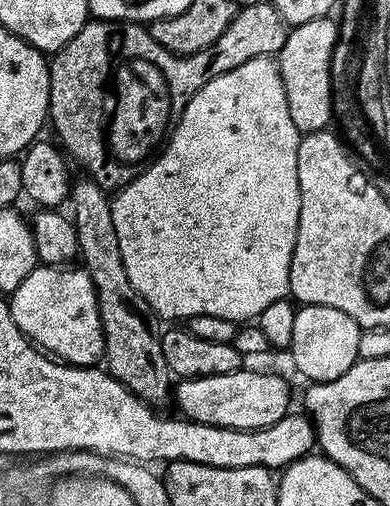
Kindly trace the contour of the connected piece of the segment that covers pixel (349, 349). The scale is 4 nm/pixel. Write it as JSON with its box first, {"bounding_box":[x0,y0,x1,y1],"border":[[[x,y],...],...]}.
{"bounding_box":[287,304,363,384],"border":[[[303,304],[297,308],[287,352],[293,355],[294,366],[306,376],[306,381],[322,384],[347,374],[347,370],[357,363],[362,355],[361,336],[363,329],[357,325],[355,318],[343,314],[343,310],[335,310],[335,306]]]}

